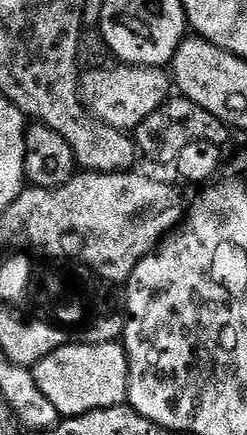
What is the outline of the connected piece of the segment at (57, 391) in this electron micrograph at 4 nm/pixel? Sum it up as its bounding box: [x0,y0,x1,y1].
[31,341,128,417]

